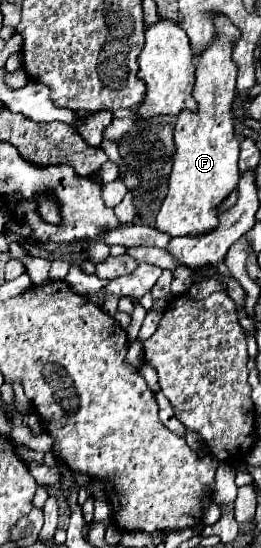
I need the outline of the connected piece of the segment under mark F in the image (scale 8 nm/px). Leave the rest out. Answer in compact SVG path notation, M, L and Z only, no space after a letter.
M217 17L217 37L205 49L203 57L197 57L197 81L193 97L199 103L199 111L183 111L177 117L173 129L175 155L173 171L169 175L169 193L157 215L157 229L169 233L169 237L197 237L213 231L219 225L219 205L237 187L239 145L245 137L239 137L233 129L233 99L237 65L231 61L233 43L239 37L239 29L227 19Z

